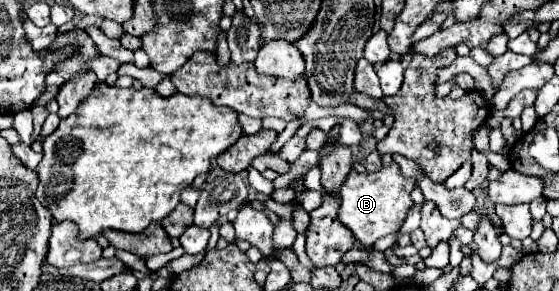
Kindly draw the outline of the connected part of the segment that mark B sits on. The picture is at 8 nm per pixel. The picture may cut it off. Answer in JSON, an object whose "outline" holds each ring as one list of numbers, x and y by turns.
{"outline":[[393,163,391,167,383,167,377,173,351,171,339,189,339,195,341,195,339,219,345,227,353,231,353,235,363,247,371,247,379,237,397,233,401,229,407,217,407,211,413,205,411,201,413,187,415,187,415,181,401,177,397,163]]}

